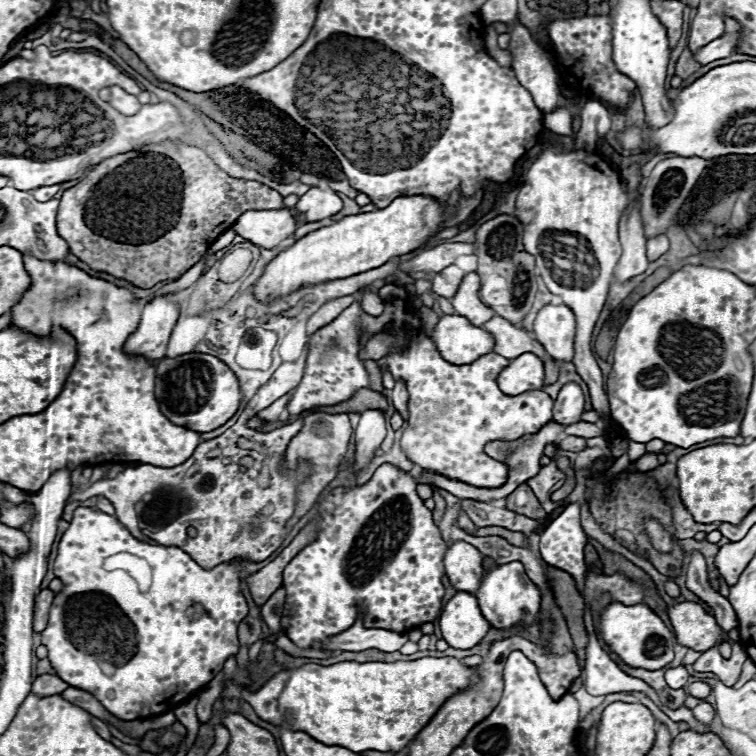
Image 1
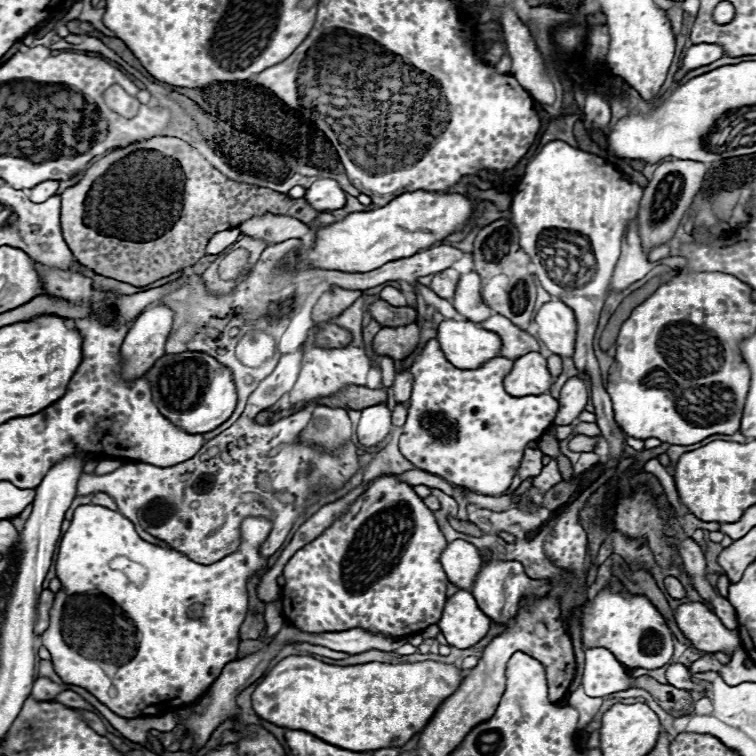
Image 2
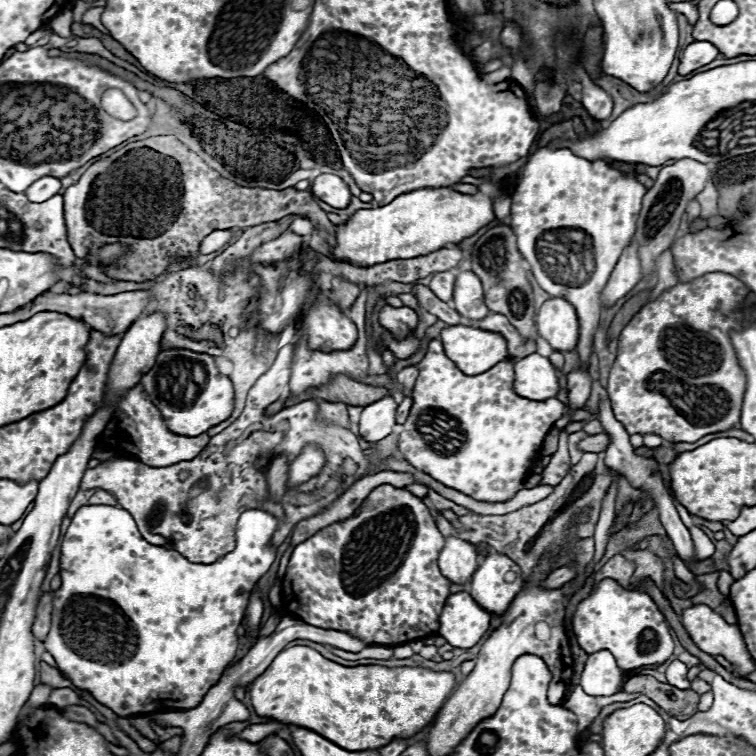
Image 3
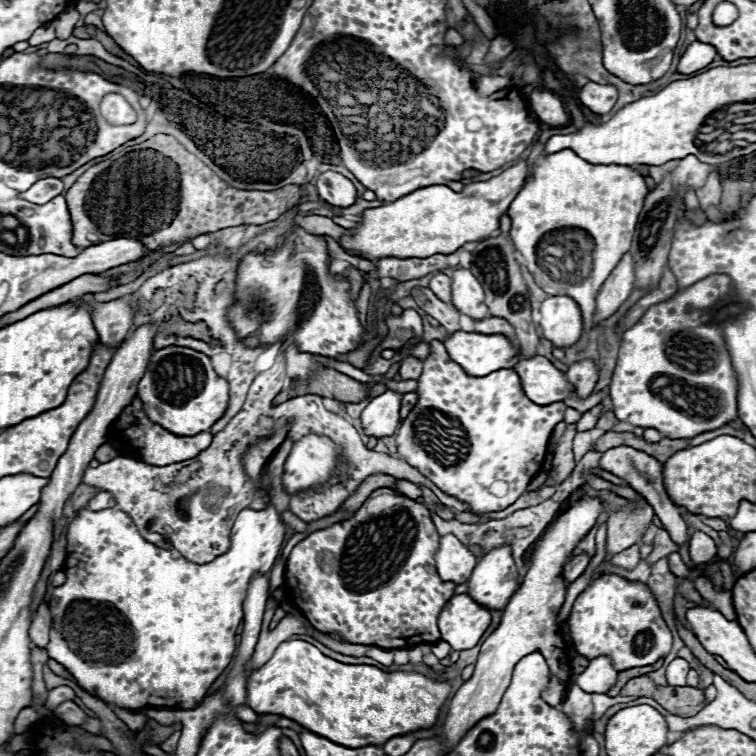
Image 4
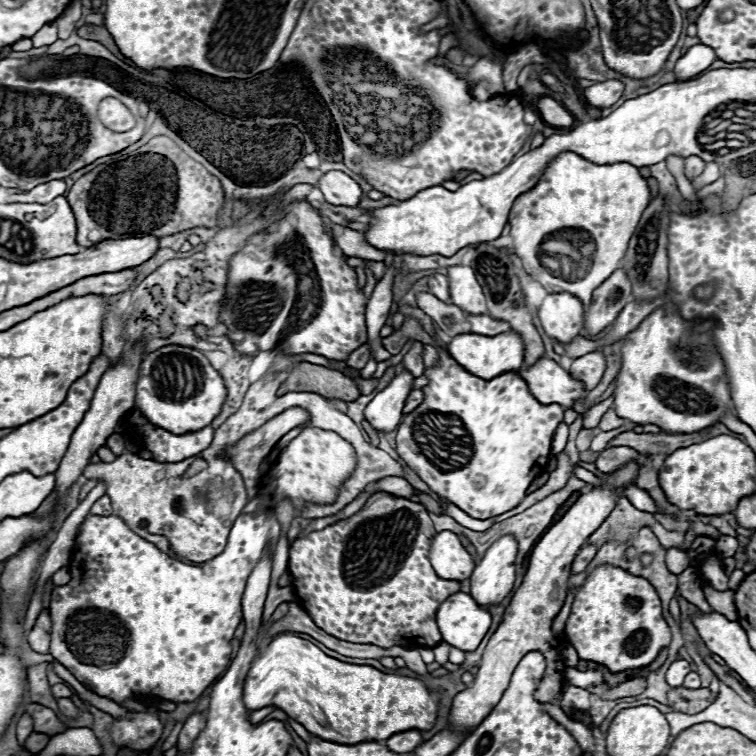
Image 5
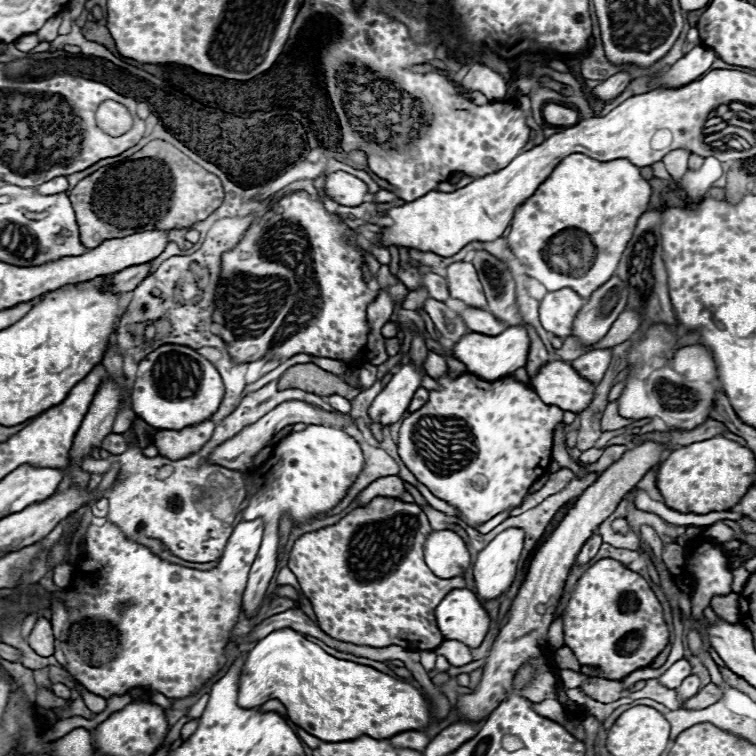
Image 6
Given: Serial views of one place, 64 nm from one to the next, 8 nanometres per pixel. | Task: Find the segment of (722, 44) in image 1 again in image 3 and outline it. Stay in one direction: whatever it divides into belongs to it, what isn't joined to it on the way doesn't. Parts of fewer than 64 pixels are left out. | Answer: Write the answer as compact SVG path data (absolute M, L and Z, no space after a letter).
M692 42L692 44L688 44L686 50L682 52L678 74L690 74L692 70L702 68L702 66L710 64L712 60L716 60L718 54L720 54L718 48L712 46L710 42Z

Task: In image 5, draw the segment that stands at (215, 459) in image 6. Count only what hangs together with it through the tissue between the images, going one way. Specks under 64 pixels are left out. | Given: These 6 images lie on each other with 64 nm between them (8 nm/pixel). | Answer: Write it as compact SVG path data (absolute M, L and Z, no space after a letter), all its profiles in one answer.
M292 406L292 408L272 416L268 422L264 422L264 426L260 426L260 430L248 432L244 438L240 438L240 442L234 442L228 450L224 450L224 456L244 476L250 500L256 496L258 464L262 462L262 458L274 448L274 444L288 430L292 430L294 426L302 426L304 422L308 422L308 418L310 418L308 410L304 410L300 406Z

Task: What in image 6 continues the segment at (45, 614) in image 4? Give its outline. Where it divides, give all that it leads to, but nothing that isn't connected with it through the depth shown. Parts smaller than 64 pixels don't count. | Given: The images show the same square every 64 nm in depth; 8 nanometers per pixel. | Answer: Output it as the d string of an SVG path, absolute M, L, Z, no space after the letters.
M38 618L32 634L28 636L28 644L40 654L40 656L54 656L54 636L52 626L46 618Z

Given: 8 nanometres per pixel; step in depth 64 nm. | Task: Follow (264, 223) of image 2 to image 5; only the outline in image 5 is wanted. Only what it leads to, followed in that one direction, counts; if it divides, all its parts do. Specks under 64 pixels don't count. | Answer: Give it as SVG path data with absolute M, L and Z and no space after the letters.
M324 220L324 224L330 230L330 234L334 236L336 244L344 250L344 254L356 256L356 258L374 260L374 262L384 262L386 252L384 250L376 250L374 246L368 246L368 242L364 242L364 232L358 232L358 230L352 230L352 228L344 228L340 224L332 224L330 220Z

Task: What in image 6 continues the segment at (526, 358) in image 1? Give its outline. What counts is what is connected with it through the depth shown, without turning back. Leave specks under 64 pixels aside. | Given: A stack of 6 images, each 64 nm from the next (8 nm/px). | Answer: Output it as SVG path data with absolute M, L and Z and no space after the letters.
M562 360L542 366L540 372L530 378L530 382L546 404L574 414L586 410L588 402L592 402L592 394L596 392L596 384L582 378L570 364Z

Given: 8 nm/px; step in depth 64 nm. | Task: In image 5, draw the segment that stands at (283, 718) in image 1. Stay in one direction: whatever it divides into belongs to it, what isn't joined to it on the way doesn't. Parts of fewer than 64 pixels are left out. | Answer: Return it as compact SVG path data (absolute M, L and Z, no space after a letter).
M282 632L274 636L264 650L260 650L246 674L244 680L244 696L242 702L248 710L258 710L264 706L274 704L276 708L284 710L292 720L300 722L310 734L324 738L328 742L338 744L358 744L364 740L384 740L392 734L404 730L430 730L436 722L440 694L426 688L420 678L408 678L400 674L384 674L372 666L358 666L340 662L332 656L326 656L318 646L310 644L308 640L292 634Z

